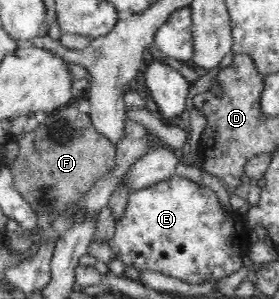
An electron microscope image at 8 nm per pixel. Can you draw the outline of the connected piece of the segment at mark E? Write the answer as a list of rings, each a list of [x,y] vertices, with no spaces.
[[[172,174],[166,181],[130,195],[127,209],[121,219],[116,221],[114,235],[108,244],[115,257],[126,267],[133,267],[139,273],[157,271],[187,283],[207,283],[219,281],[242,268],[251,245],[249,233],[250,229],[244,225],[244,218],[236,212],[223,209],[215,193],[200,183],[195,175]]]

